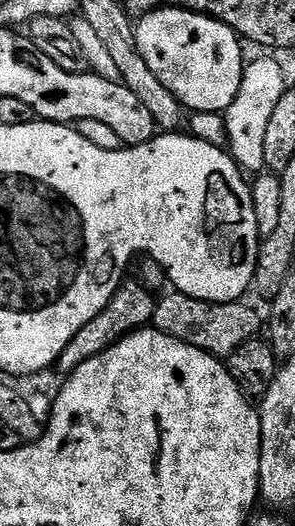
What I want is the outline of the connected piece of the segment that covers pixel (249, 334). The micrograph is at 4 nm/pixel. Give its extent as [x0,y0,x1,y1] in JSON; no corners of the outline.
[152,293,259,357]

